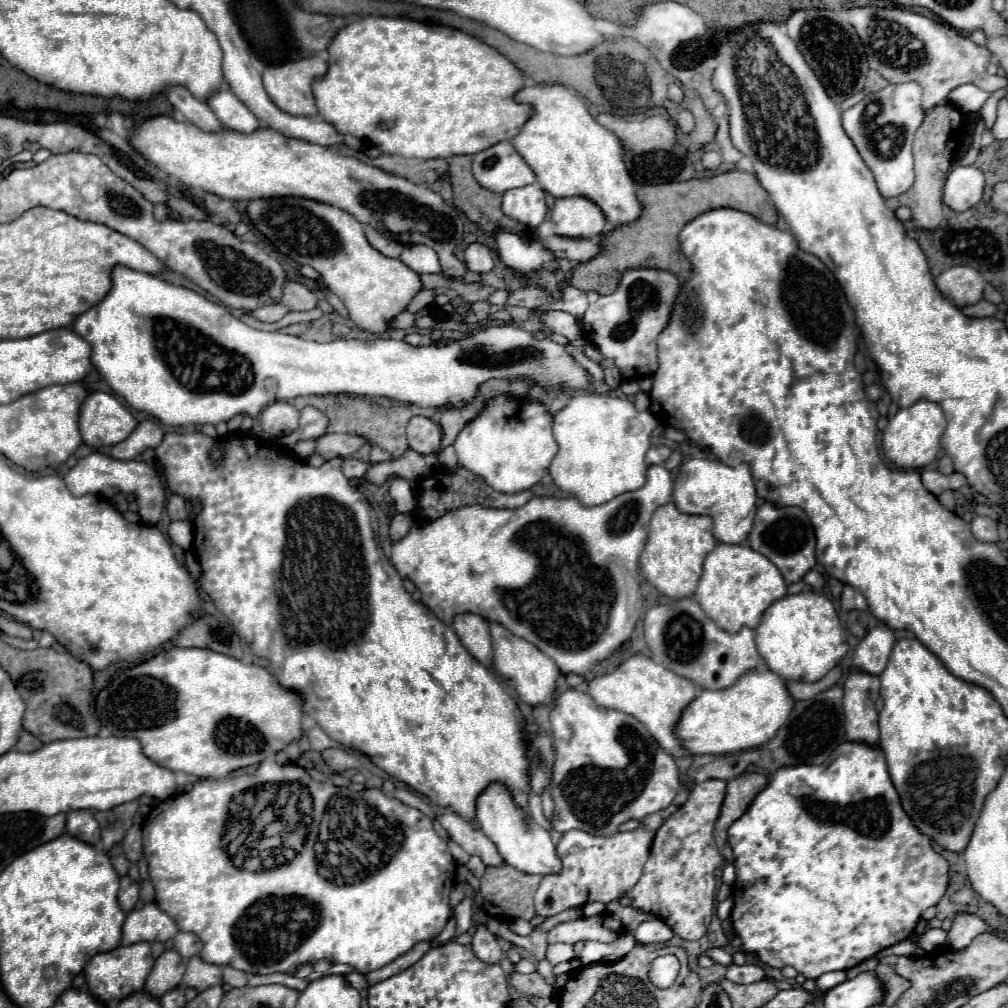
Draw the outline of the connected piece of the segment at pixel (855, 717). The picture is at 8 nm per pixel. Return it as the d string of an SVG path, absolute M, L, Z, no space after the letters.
M851 670L845 680L843 710L845 710L845 734L847 740L879 744L877 710L879 678L861 670Z

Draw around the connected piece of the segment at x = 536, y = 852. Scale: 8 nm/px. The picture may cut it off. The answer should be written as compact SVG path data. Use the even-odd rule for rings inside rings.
M491 782L477 796L475 818L473 820L477 820L479 830L495 842L503 860L507 864L511 864L513 868L517 868L521 872L527 872L527 874L543 874L543 876L561 870L561 860L555 852L555 844L551 842L549 832L545 828L537 826L533 822L533 818L527 816L527 812L513 802L513 796L511 796L511 792L507 790L505 784Z

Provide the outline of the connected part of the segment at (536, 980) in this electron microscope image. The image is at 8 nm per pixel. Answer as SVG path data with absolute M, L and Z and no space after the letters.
M539 972L533 974L513 974L511 984L517 988L519 994L523 996L541 996L549 998L553 994L553 988L541 978Z

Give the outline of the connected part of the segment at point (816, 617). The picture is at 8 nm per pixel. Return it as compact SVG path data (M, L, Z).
M799 592L785 596L765 610L761 624L755 628L757 652L769 670L783 680L817 682L847 654L845 630L839 622L833 602L817 592Z

